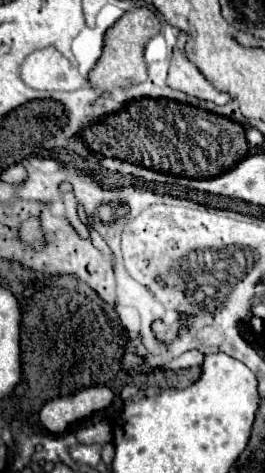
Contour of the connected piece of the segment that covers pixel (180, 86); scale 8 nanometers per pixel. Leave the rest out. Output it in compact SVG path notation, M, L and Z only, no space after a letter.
M180 47L174 49L174 57L170 61L170 71L168 71L168 87L184 91L192 97L212 101L216 105L226 105L230 101L228 93L218 91L184 55Z

